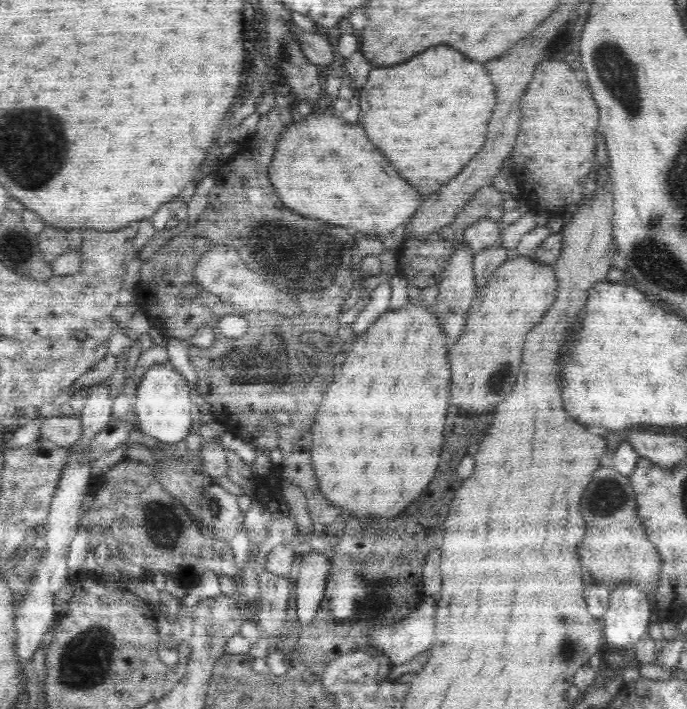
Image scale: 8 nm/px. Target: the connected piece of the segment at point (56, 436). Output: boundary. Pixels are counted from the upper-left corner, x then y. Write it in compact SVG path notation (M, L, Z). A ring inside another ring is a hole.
M78 413L69 416L59 415L46 417L41 422L40 430L44 439L48 439L58 447L69 447L81 435L82 427Z

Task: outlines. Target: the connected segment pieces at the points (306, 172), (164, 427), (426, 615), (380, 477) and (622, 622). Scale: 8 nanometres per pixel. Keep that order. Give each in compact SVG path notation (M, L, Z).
M324 105L283 128L277 138L271 163L268 168L269 182L284 206L298 214L314 216L333 225L354 226L356 230L353 232L358 230L375 237L384 237L406 225L421 206L416 204L420 200L418 190L396 174L380 150L368 142L364 130L356 124L348 124L343 118L339 119Z
M169 361L152 365L138 381L135 392L135 412L141 431L162 443L177 443L185 440L191 432L192 414L195 408L190 399L190 386L184 376L176 371Z
M426 596L408 618L396 622L394 626L372 628L370 642L382 650L394 666L399 667L434 644L434 614L436 602L432 596Z
M406 304L396 311L387 311L378 316L362 334L357 336L350 350L346 352L346 360L334 378L334 382L328 386L322 404L317 406L318 414L313 418L311 426L311 465L314 469L318 488L322 496L333 506L340 506L344 510L348 508L354 516L360 520L390 520L396 514L400 514L406 506L412 504L412 500L420 493L428 482L434 478L434 472L438 468L442 444L444 444L444 420L446 420L446 408L448 408L448 396L450 396L450 362L446 358L448 346L450 345L443 326L439 325L438 317L431 312L431 308L419 304Z
M631 583L612 586L604 618L604 636L608 644L628 649L647 631L652 612L648 592Z

